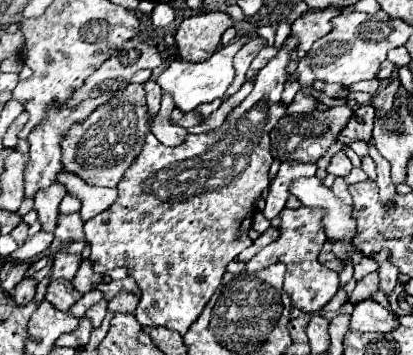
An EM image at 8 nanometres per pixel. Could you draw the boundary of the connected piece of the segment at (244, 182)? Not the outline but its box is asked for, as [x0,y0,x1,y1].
[84,36,298,336]

